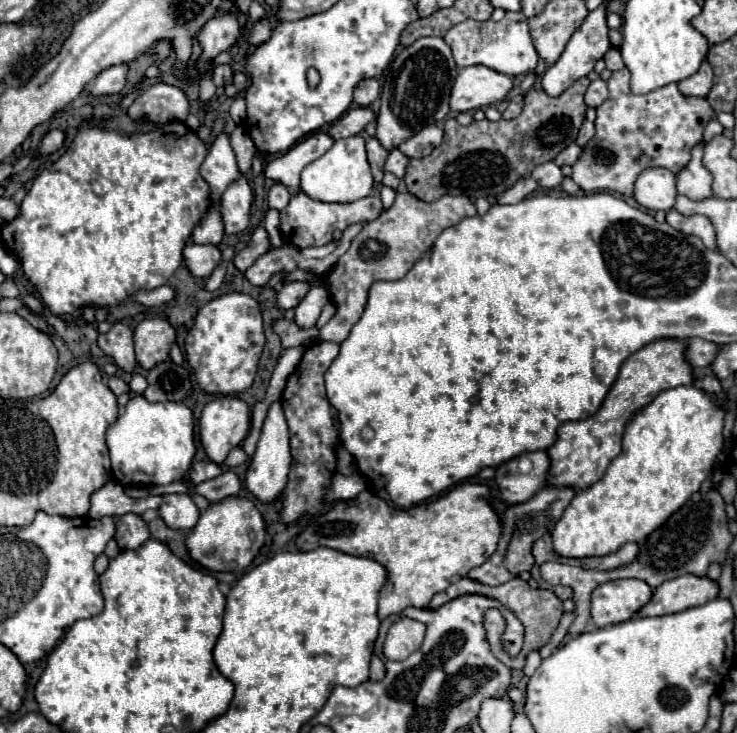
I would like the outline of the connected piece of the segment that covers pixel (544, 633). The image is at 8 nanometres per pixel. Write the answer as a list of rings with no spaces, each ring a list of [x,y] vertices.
[[[463,577],[463,579],[459,579],[457,583],[449,585],[445,591],[437,593],[437,595],[431,599],[431,607],[437,609],[437,607],[441,607],[443,603],[447,603],[447,601],[451,601],[451,599],[455,599],[455,597],[475,595],[475,593],[477,593],[477,595],[489,595],[489,597],[501,601],[501,603],[503,603],[507,609],[511,609],[511,611],[521,619],[521,623],[525,625],[525,643],[523,643],[521,653],[519,653],[515,659],[505,661],[505,665],[507,665],[509,669],[523,669],[523,663],[525,663],[527,653],[529,653],[531,649],[543,647],[543,645],[549,641],[551,633],[555,631],[555,627],[559,625],[559,619],[561,619],[561,615],[563,615],[561,599],[559,599],[555,593],[545,591],[545,589],[531,589],[531,587],[529,587],[523,579],[519,579],[519,577],[515,577],[515,579],[511,579],[511,581],[503,583],[503,585],[497,585],[497,587],[481,585],[481,583],[477,583],[477,581],[469,581],[469,577]]]

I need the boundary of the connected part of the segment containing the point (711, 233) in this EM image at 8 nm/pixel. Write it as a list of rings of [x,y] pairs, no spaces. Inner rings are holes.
[[[671,209],[667,213],[667,223],[677,229],[677,231],[685,231],[685,235],[695,235],[699,237],[707,249],[717,249],[715,245],[715,229],[711,225],[711,221],[703,215],[689,215],[689,217],[683,217],[681,213],[677,213],[675,209]]]

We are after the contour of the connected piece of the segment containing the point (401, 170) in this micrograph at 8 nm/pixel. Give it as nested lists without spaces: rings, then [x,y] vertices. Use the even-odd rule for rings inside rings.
[[[393,149],[383,165],[383,171],[391,171],[393,175],[397,175],[399,179],[405,175],[405,167],[407,167],[407,157],[399,151],[399,149]]]

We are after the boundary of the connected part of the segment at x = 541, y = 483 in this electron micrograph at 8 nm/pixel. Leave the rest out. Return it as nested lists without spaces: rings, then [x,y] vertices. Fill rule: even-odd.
[[[545,451],[523,453],[501,463],[495,471],[495,483],[499,487],[501,501],[507,505],[525,503],[541,487],[545,487],[547,471],[549,457]]]

